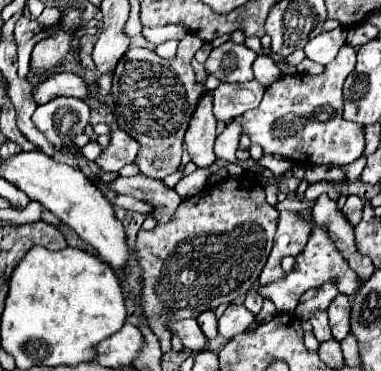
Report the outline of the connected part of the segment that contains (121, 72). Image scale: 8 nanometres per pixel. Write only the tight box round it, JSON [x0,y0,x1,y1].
[110,33,204,179]

